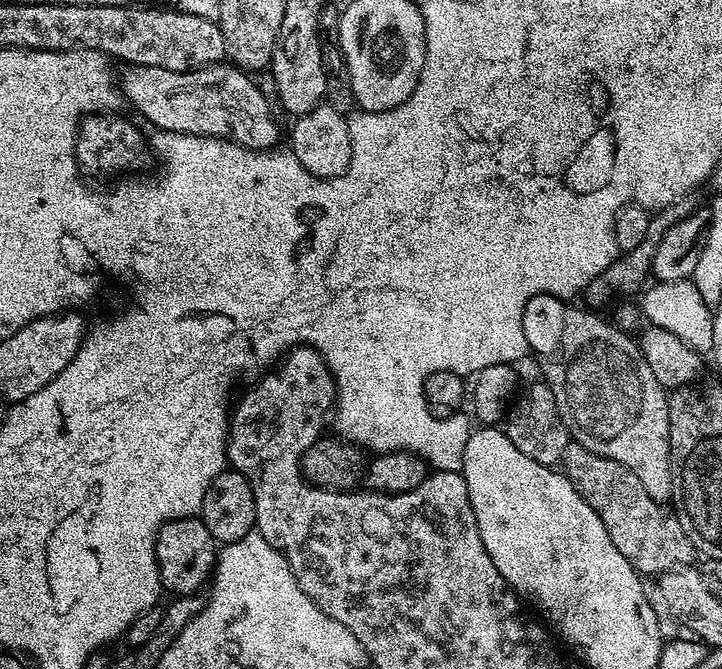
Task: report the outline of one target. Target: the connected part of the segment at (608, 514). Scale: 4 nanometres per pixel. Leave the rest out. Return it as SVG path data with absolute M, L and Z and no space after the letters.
M572 442L564 451L562 471L578 494L602 518L610 542L618 546L618 554L626 558L641 577L659 578L666 572L688 566L698 550L692 540L684 533L679 515L667 512L661 501L655 500L638 482L638 474L602 454L594 454L582 445Z

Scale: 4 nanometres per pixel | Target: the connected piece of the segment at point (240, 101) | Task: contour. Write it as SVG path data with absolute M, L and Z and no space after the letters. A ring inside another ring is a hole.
M228 62L210 64L207 68L196 68L192 72L162 70L156 66L131 65L124 80L122 76L122 96L149 120L153 129L162 132L177 132L183 136L214 136L231 138L249 150L272 150L280 140L280 128L272 117L272 108L264 97L264 92L255 84L249 73Z

